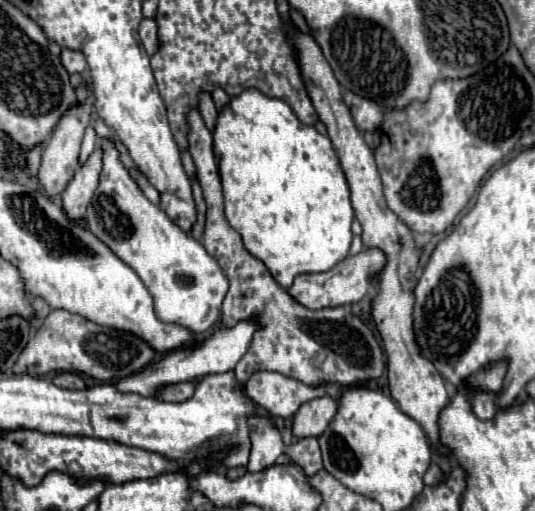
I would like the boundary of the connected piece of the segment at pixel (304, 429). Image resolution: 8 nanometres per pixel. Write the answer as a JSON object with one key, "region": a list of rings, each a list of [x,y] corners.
{"region":[[[328,395],[306,401],[294,413],[294,421],[292,421],[294,437],[318,437],[318,435],[322,435],[326,431],[326,425],[332,421],[336,409],[338,409],[336,399],[332,399]]]}

